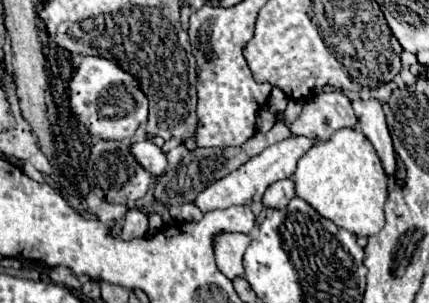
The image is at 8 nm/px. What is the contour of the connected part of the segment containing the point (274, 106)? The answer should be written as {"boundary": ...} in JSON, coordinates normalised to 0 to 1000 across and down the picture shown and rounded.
{"boundary":[[[639,294],[634,314],[629,314],[629,327],[625,327],[625,360],[634,373],[643,373],[643,366],[657,366],[662,347],[667,347],[667,314],[653,294]]]}

